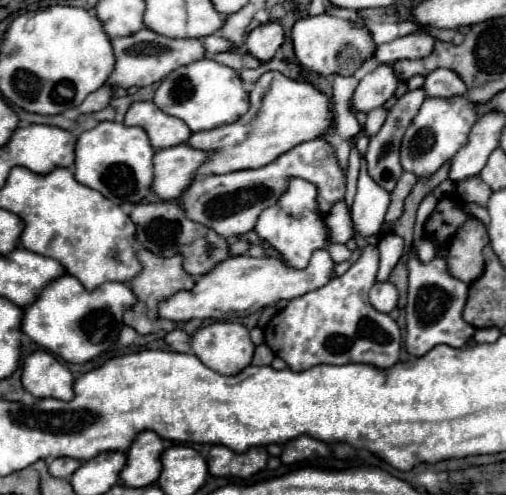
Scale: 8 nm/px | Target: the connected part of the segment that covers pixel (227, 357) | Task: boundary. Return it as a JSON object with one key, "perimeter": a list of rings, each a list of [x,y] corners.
{"perimeter":[[[216,321],[198,329],[190,337],[190,345],[192,345],[192,353],[204,365],[208,365],[220,375],[238,375],[250,365],[254,355],[254,343],[250,339],[250,331],[242,323],[234,323],[234,321]]]}

